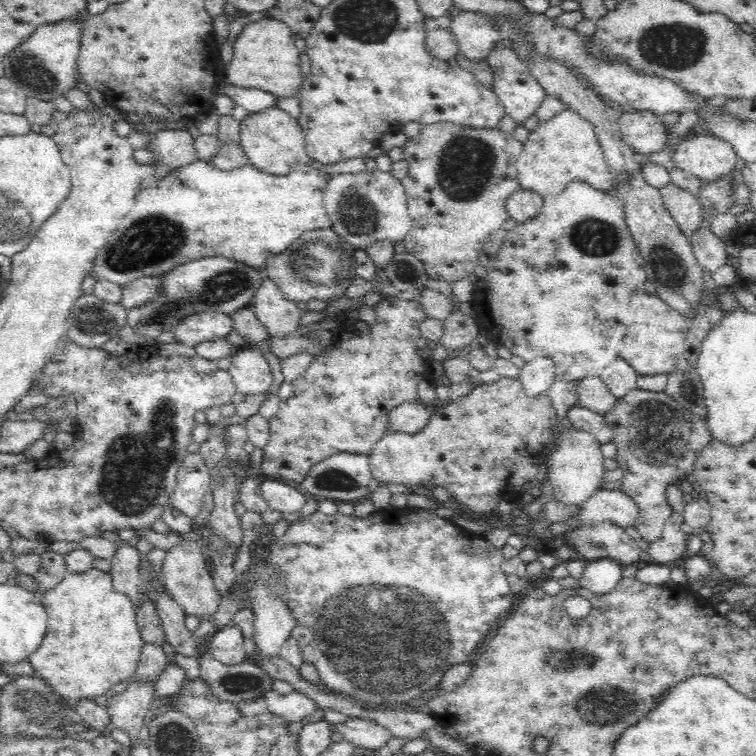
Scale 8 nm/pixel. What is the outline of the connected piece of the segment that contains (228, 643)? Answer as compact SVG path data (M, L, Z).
M227 625L208 642L212 656L224 664L238 664L249 659L244 649L243 632L236 625Z

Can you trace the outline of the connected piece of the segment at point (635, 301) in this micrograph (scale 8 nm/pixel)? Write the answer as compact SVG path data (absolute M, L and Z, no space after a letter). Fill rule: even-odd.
M638 292L630 298L630 316L619 358L636 370L639 376L672 374L679 357L684 354L684 345L689 332L689 322L680 312L670 308L658 295Z

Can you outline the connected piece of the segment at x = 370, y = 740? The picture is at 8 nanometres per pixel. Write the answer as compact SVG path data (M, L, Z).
M352 718L342 723L330 723L330 728L334 732L341 732L345 740L351 742L356 747L363 747L376 751L384 746L390 738L391 732L370 719Z

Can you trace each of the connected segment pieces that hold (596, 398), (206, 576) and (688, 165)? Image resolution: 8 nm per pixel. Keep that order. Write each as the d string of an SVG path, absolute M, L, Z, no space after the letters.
M600 377L584 378L578 381L576 395L578 395L576 407L587 408L598 414L607 413L617 401Z
M184 539L171 547L163 560L163 578L170 596L185 610L188 616L208 620L218 612L218 606L223 595L219 593L214 584L211 573L206 569L206 561L198 541Z
M700 132L685 136L674 148L666 147L676 167L705 182L716 182L734 170L737 152L730 142Z

